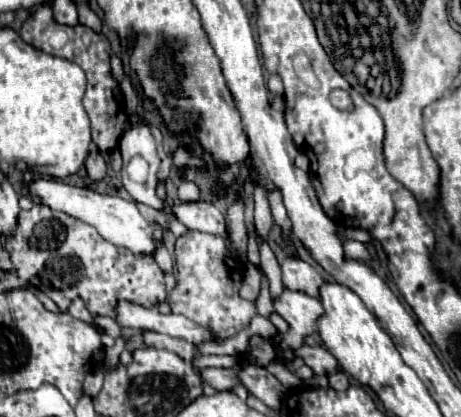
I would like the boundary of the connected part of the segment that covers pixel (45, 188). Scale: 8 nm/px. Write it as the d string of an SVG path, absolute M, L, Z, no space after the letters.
M46 178L32 180L28 184L28 194L32 198L40 198L40 202L50 206L52 210L66 212L66 214L94 226L104 240L108 240L116 246L124 246L124 248L132 250L134 254L154 254L156 244L154 244L154 238L152 238L152 228L150 228L148 220L138 212L136 202L124 200L120 196L98 194L90 188L70 186L70 184L64 184L60 180L46 180Z

